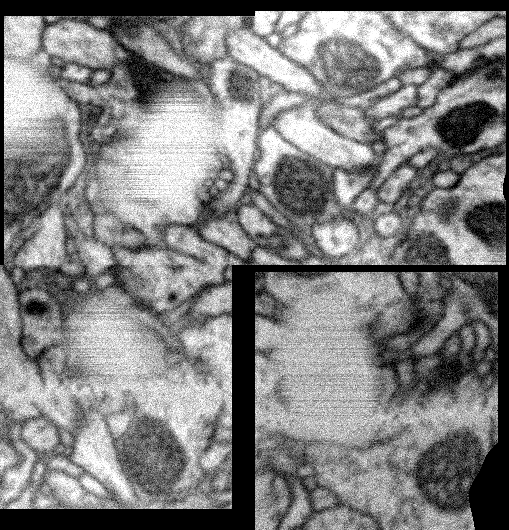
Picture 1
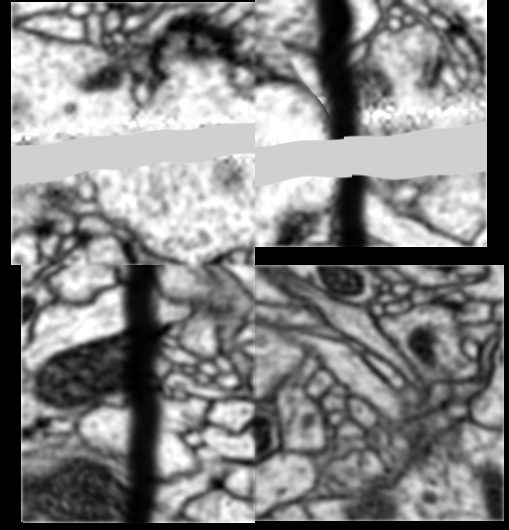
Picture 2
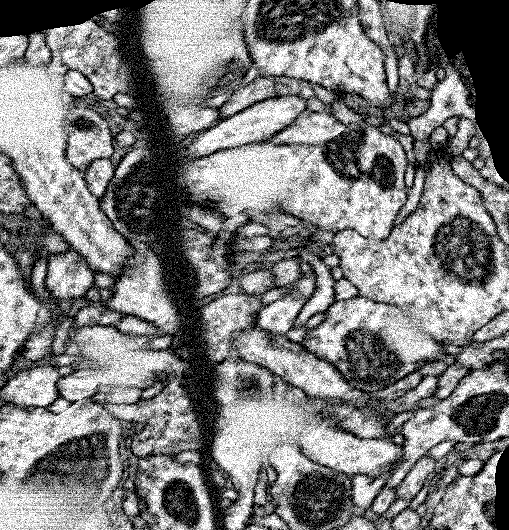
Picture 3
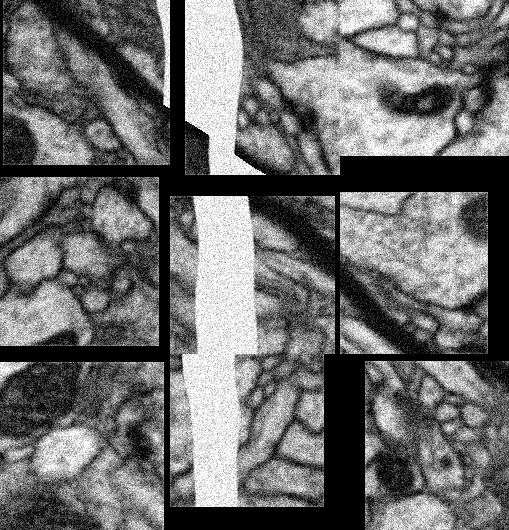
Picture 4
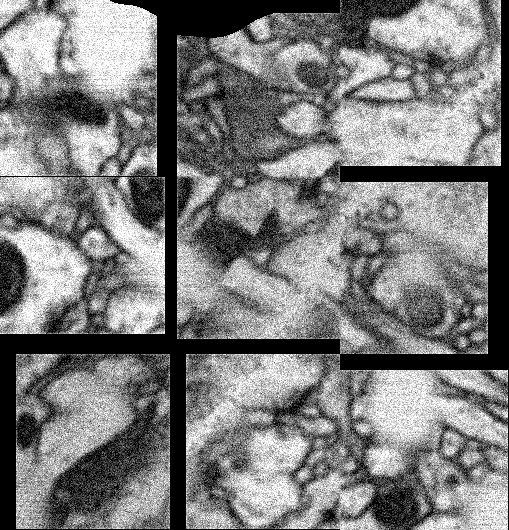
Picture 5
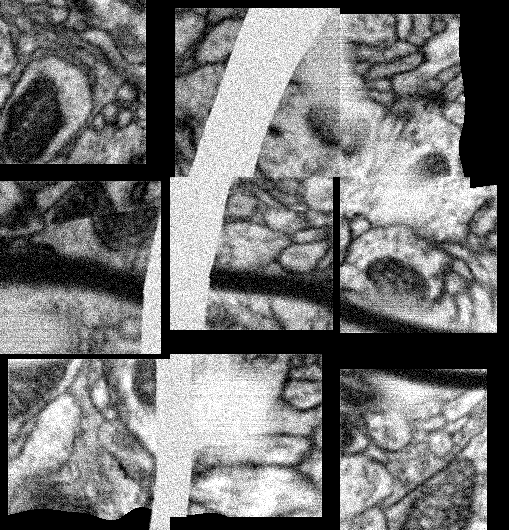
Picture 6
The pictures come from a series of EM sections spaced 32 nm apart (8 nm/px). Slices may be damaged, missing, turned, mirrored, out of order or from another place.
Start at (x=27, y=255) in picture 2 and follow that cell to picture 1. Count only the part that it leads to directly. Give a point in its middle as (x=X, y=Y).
(x=262, y=21)

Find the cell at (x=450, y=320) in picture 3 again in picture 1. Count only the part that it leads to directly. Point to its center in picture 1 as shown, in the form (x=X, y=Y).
(x=434, y=483)

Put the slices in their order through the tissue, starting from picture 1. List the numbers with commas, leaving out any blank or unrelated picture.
1, 3, 6, 4, 5, 2

